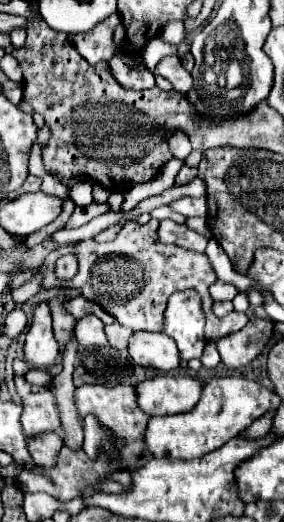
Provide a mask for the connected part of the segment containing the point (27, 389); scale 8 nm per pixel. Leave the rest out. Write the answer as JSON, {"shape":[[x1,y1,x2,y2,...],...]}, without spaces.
{"shape":[[16,375,16,389,22,397,24,413,22,413,22,427,26,437,42,435,48,431,56,431,60,427,58,409,54,403,54,395,48,387,28,385,24,377]]}

